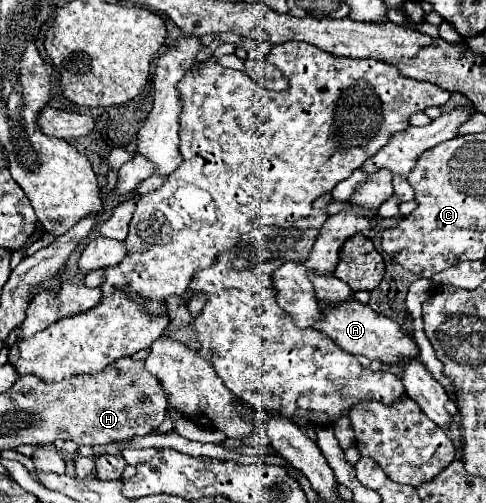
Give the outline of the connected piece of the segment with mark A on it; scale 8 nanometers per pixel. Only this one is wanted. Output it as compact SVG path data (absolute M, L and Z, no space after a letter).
M358 301L344 303L344 307L338 307L338 311L328 311L324 307L324 323L322 323L322 333L326 333L338 347L352 355L364 355L370 361L380 361L386 365L400 365L402 361L412 361L418 359L420 347L416 345L414 337L408 335L400 323L376 313L370 309L370 305L362 305Z

